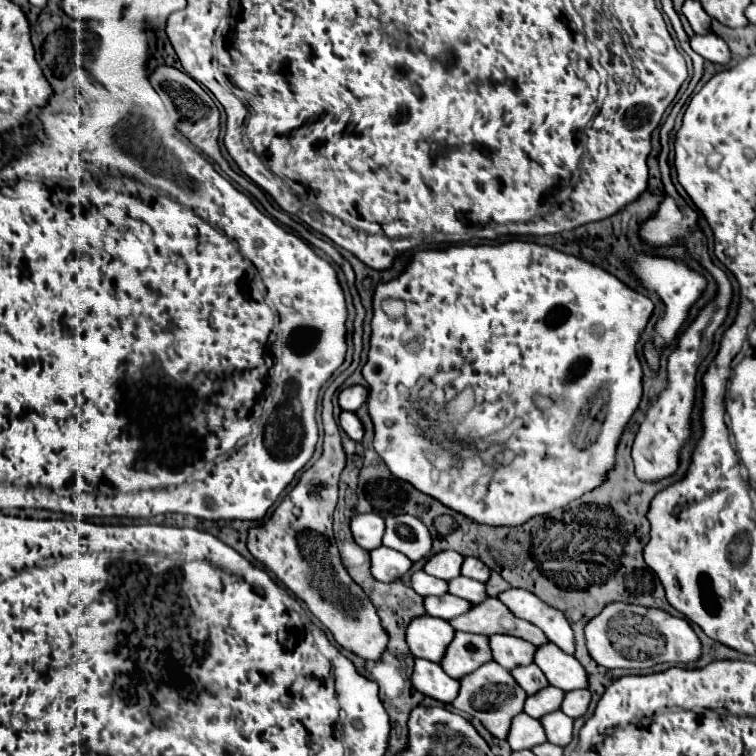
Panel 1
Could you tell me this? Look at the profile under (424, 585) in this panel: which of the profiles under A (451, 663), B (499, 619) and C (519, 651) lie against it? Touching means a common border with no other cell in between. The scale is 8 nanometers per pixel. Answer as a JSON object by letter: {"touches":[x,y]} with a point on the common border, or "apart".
{"A":"apart","B":"apart","C":"apart"}

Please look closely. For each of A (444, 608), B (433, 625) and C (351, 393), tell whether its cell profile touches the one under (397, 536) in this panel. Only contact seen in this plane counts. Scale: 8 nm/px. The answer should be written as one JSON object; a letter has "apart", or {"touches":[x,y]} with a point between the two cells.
{"A":"apart","B":"apart","C":"apart"}

